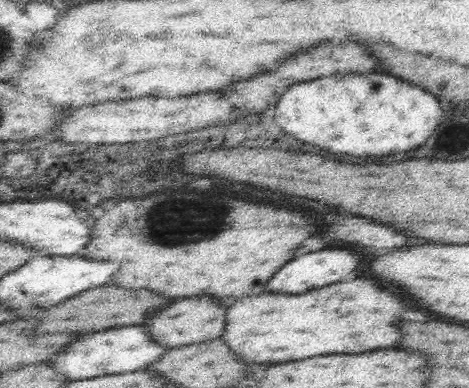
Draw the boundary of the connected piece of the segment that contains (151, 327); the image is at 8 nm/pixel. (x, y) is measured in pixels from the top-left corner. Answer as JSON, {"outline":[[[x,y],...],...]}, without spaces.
{"outline":[[[185,297],[159,309],[151,319],[143,323],[143,329],[151,341],[163,345],[167,350],[199,341],[209,341],[221,335],[223,331],[223,309],[215,305],[209,297]]]}

